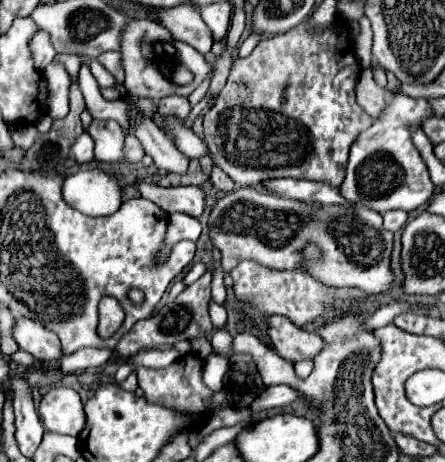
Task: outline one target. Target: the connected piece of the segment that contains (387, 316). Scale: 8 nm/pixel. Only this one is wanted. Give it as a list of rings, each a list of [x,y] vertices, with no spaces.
[[[394,303],[394,305],[386,305],[386,307],[380,307],[366,323],[366,329],[378,329],[382,325],[388,325],[392,323],[392,319],[398,315],[398,313],[404,313],[408,311],[408,305],[400,305],[400,303]]]

